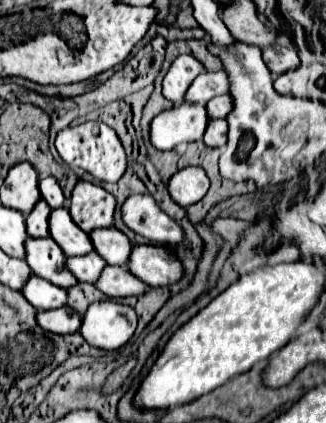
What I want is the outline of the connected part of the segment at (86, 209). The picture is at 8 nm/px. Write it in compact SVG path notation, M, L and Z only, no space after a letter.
M78 182L72 190L70 216L78 228L92 232L96 228L110 228L114 216L114 198L104 188L92 182Z

